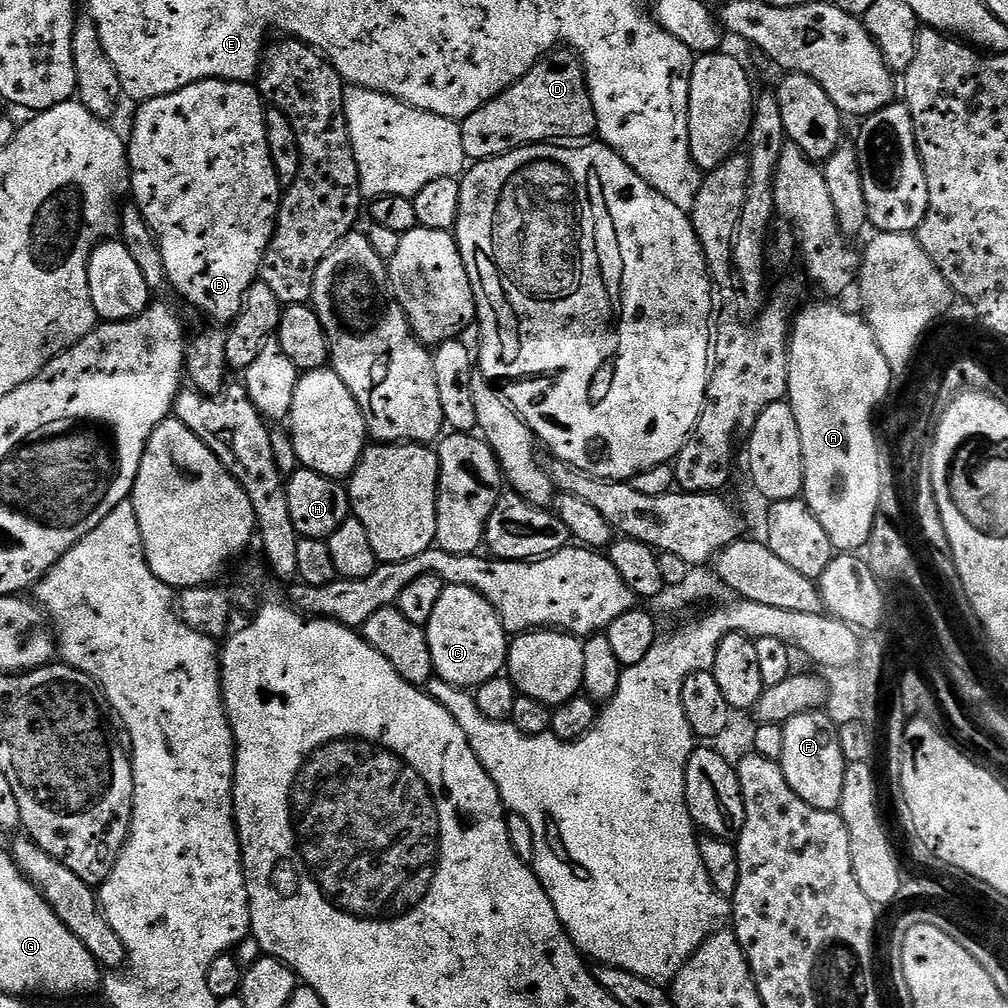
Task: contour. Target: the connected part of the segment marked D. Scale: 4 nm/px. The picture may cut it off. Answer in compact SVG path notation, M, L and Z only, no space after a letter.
M553 50L548 55L542 57L521 80L515 80L501 96L496 96L487 104L478 109L474 114L470 114L460 124L462 134L462 150L469 161L479 162L489 160L491 156L502 156L506 152L512 152L515 148L522 148L530 144L543 144L545 142L584 142L589 139L588 135L596 132L596 115L592 99L588 93L588 81L584 79L584 65L580 63L575 52L571 50Z

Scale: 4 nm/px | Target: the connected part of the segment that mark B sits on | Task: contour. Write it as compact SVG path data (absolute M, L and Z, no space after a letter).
M203 80L194 82L182 90L174 90L174 94L159 96L153 100L143 101L139 105L136 117L132 120L132 137L126 140L128 150L128 170L130 173L130 196L137 208L146 218L150 230L156 236L158 246L162 250L162 262L167 283L188 304L193 304L200 312L205 312L212 322L231 322L236 319L244 305L244 296L252 284L257 283L262 258L272 241L276 229L276 215L280 209L282 187L278 174L275 173L274 162L271 161L270 146L267 145L265 101L260 95L259 87L251 83L239 84L236 80Z

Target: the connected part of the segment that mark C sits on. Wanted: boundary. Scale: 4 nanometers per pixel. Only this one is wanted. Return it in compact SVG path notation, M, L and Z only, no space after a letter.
M446 586L430 622L426 625L432 671L437 677L465 690L475 690L490 678L501 675L510 660L510 636L498 614L474 589Z

